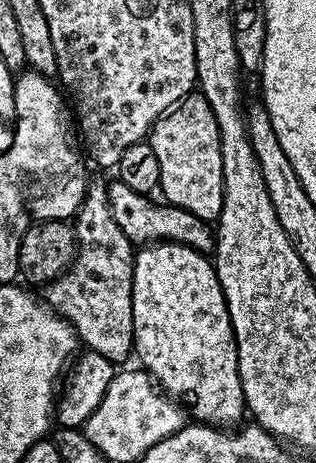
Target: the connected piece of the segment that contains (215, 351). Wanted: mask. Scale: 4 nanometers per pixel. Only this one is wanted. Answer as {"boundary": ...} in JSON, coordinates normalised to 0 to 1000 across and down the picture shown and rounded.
{"boundary":[[[500,523],[434,538],[418,568],[418,698],[427,762],[456,765],[453,797],[535,860],[579,873],[623,914],[734,924],[763,909],[759,901],[775,901],[747,719],[734,715],[722,652],[709,646],[684,577],[649,551],[560,523]]]}

